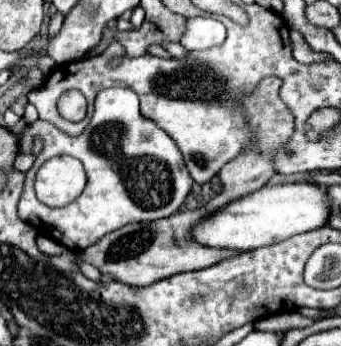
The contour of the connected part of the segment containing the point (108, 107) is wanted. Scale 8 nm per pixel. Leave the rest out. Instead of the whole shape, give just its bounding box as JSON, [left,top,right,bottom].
[19,88,193,250]

